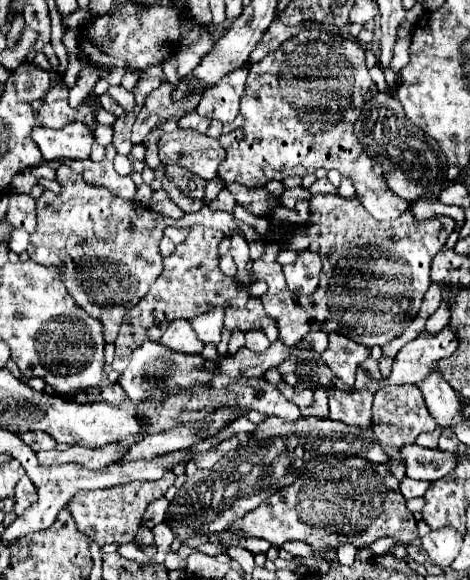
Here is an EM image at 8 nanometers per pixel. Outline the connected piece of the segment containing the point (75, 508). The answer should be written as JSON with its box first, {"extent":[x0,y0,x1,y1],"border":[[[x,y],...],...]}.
{"extent":[67,471,175,545],"border":[[[167,471],[159,481],[133,481],[125,485],[115,485],[111,489],[97,489],[97,491],[79,491],[75,499],[71,499],[71,505],[67,505],[69,513],[75,519],[75,525],[81,533],[91,537],[97,545],[123,545],[131,543],[137,535],[141,517],[147,509],[147,505],[159,497],[165,495],[165,491],[173,485],[175,475],[173,471]]]}

